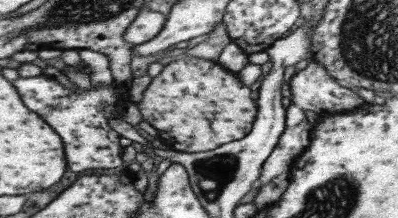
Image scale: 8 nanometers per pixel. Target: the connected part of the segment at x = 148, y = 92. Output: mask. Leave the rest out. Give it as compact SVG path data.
M189 53L186 57L177 57L175 61L166 65L144 90L140 102L135 104L140 109L142 120L156 128L158 137L170 149L195 153L216 150L250 134L258 114L258 103L252 96L252 88L240 79L239 73L226 69L218 62L200 59Z

